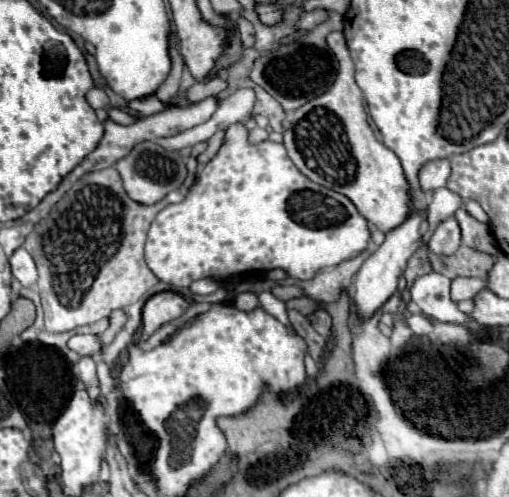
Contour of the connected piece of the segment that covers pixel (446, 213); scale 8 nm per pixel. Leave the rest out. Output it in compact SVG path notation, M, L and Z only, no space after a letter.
M441 188L433 192L429 210L427 210L427 222L429 222L429 232L435 230L435 226L439 222L443 222L445 218L451 218L455 214L455 210L459 210L463 206L463 198L455 192L451 192L449 188Z

